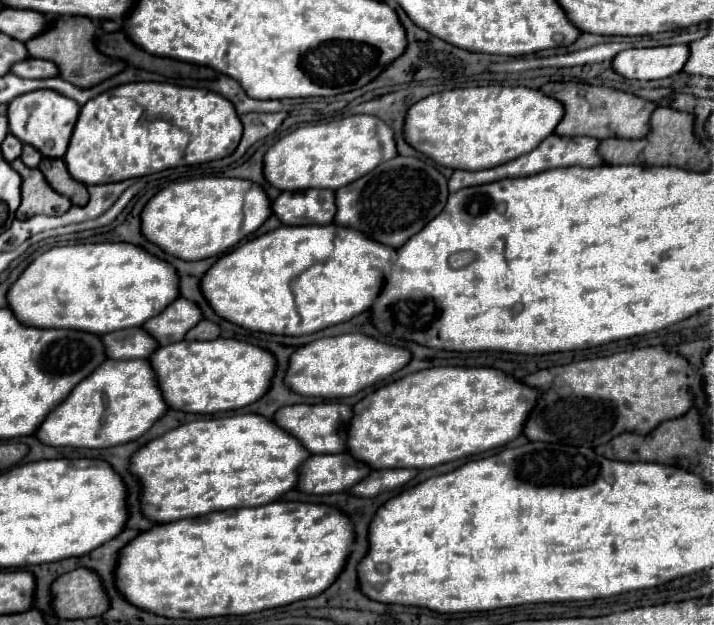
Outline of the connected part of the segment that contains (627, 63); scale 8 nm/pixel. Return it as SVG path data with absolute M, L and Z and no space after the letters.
M687 45L627 49L613 59L613 67L627 79L663 79L679 73L689 59Z

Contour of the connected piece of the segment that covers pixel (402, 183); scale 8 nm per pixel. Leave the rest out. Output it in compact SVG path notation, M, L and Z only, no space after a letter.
M395 157L381 163L373 173L341 187L337 199L337 225L361 229L367 237L391 247L401 247L409 237L419 233L447 203L447 179L429 163L417 157Z

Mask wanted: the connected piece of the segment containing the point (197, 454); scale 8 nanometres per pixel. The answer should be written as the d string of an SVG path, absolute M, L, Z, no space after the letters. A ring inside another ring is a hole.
M231 415L231 417L215 417L215 419L199 419L199 421L191 421L185 423L173 431L167 431L163 437L149 441L145 447L141 447L133 459L131 459L131 471L141 479L143 485L143 495L141 495L141 509L145 513L145 517L159 521L159 523L171 523L171 521L179 521L179 519L189 519L189 517L201 517L213 511L225 511L225 509L237 509L237 507L259 507L259 505L267 505L277 501L279 497L283 497L285 493L289 493L291 489L297 489L299 485L299 467L311 457L309 449L291 433L287 433L285 429L281 429L273 419L265 419L263 415Z

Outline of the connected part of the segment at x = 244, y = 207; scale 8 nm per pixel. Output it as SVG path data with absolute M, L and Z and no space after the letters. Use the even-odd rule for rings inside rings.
M203 177L203 179L189 179L181 183L173 183L167 189L159 191L143 209L141 213L141 229L145 237L157 243L163 251L185 259L185 261L199 261L213 255L221 255L233 249L239 241L247 235L255 233L269 217L271 217L271 199L267 197L265 189L249 179L229 179L229 177Z

